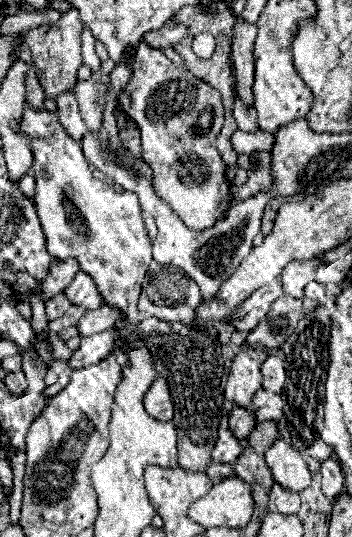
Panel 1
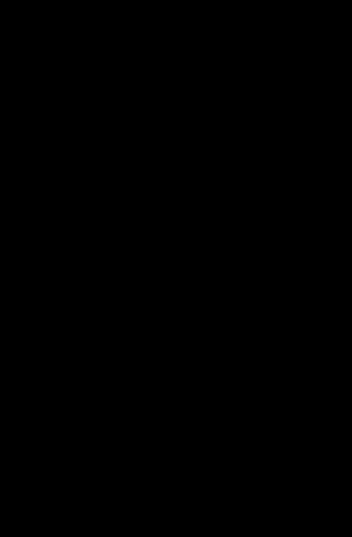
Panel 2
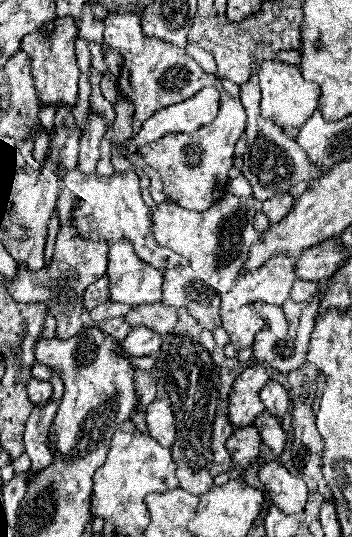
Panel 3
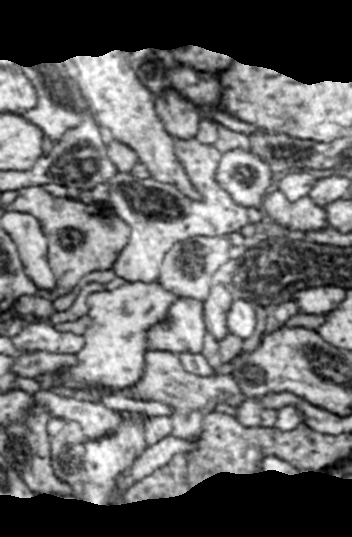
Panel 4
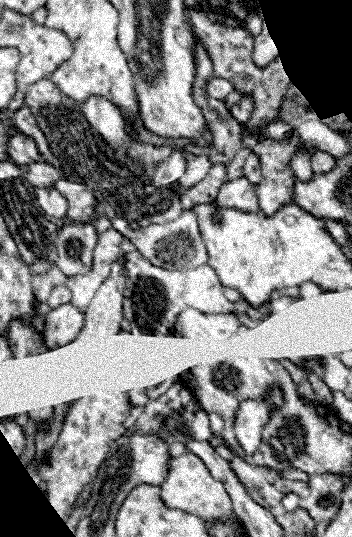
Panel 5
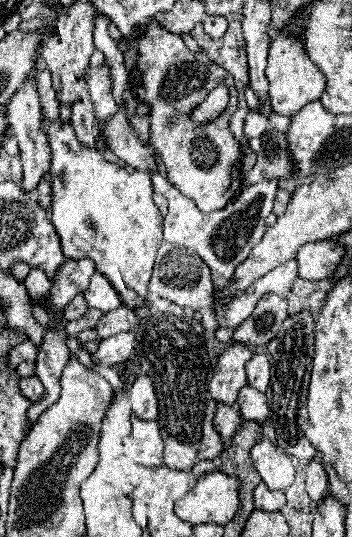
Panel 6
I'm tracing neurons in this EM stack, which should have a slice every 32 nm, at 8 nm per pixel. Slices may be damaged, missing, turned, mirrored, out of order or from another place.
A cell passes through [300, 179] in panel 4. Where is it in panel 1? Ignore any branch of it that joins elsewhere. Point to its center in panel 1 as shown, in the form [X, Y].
[274, 370]

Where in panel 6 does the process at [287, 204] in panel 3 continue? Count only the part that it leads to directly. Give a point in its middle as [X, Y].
[281, 202]

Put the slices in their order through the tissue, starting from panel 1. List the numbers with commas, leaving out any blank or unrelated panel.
1, 6, 5, 4, 3

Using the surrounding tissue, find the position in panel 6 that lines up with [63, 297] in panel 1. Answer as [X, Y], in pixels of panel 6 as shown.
[79, 300]

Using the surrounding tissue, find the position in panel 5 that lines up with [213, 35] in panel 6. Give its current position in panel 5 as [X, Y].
[288, 492]

